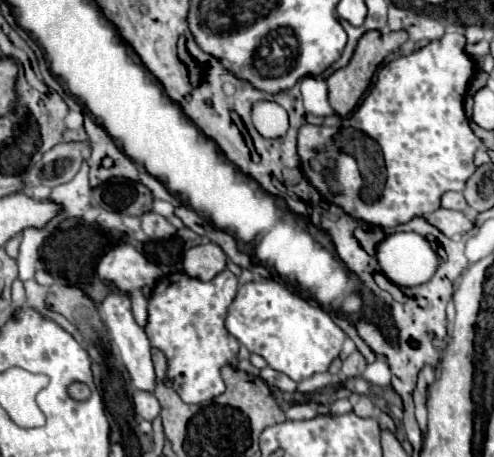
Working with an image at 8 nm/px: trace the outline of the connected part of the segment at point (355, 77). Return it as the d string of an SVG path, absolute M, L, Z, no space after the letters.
M370 30L370 32L366 32L366 34L360 38L360 42L358 42L358 46L356 46L356 50L354 50L352 60L348 62L348 66L336 70L336 72L326 80L326 82L328 82L330 106L334 108L334 112L336 112L338 116L344 118L344 116L348 116L348 114L356 108L358 100L360 100L362 94L366 92L366 88L368 88L368 84L370 84L376 68L380 66L380 62L382 62L390 52L398 50L398 48L406 42L406 38L408 38L408 34L406 34L404 30L388 32L388 44L386 44L386 40L384 40L382 32L378 32L378 30Z

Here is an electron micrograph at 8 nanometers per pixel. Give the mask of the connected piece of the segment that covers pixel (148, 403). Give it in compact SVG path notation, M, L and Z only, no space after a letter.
M134 392L134 408L136 414L148 422L152 422L160 414L160 404L150 392Z

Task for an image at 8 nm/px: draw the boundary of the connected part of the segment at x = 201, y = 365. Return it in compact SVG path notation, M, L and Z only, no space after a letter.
M230 270L220 272L210 282L176 272L164 282L164 286L162 280L158 280L154 286L154 292L148 300L148 324L144 330L150 344L162 350L168 358L166 378L172 380L174 390L186 404L200 404L224 392L220 368L236 362L240 346L224 326L226 312L236 296L236 290L238 278Z

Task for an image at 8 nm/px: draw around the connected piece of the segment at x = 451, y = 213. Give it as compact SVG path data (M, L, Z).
M438 208L432 214L424 214L426 220L436 226L444 236L452 238L452 236L462 236L466 232L470 232L474 228L474 222L470 218L466 218L462 212L458 210L446 210L446 208Z

